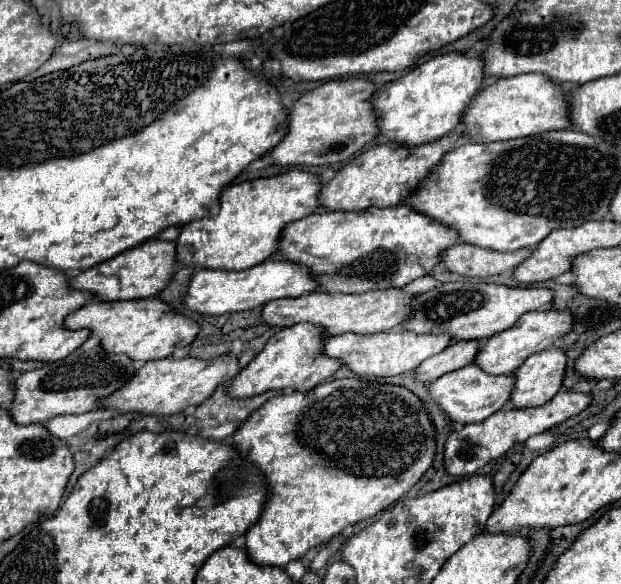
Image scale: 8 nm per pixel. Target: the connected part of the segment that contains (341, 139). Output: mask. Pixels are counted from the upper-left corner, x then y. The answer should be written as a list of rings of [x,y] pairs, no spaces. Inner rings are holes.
[[[335,79],[319,85],[319,89],[307,91],[289,107],[289,125],[287,135],[281,139],[277,147],[269,151],[271,165],[293,167],[293,165],[331,165],[341,163],[355,153],[359,153],[367,143],[377,137],[375,113],[369,103],[375,93],[375,85],[359,79]]]

